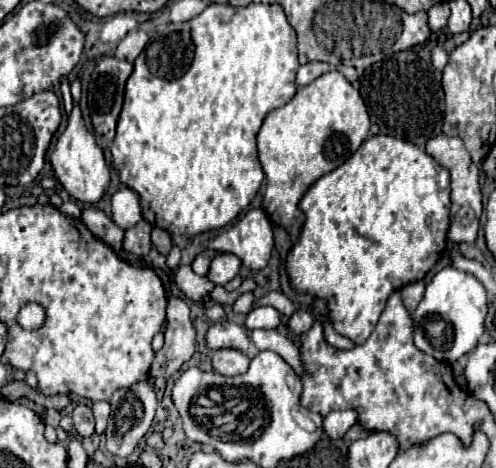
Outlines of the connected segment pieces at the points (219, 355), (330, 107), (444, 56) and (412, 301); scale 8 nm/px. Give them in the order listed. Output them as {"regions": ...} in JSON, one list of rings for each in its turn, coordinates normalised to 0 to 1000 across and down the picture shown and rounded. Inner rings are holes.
{"regions":[[[[442,746],[429,754],[429,788],[446,801],[486,801],[502,788],[502,763],[478,746]]],[[[683,152],[655,156],[631,177],[603,186],[579,224],[550,233],[518,288],[522,344],[538,378],[530,447],[546,476],[571,485],[595,515],[615,476],[615,459],[599,442],[607,421],[647,374],[679,361],[720,323],[740,297],[744,271],[744,241],[724,194]]],[[[877,98],[871,109],[871,141],[877,147],[893,150],[897,139],[903,135],[903,113],[897,109],[895,103],[887,98]]],[[[837,600],[837,605],[825,605],[817,613],[808,613],[808,630],[813,630],[813,647],[825,665],[833,665],[849,635],[853,635],[853,622],[857,622],[857,605],[853,600]]]]}

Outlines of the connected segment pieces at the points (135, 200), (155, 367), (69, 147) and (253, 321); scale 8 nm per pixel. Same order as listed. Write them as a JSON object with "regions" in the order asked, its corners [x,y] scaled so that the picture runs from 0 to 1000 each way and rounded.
{"regions":[[[[260,400],[228,412],[228,421],[224,421],[224,464],[244,489],[260,489],[276,472],[284,472],[280,417]]],[[[345,635],[337,647],[337,690],[333,690],[333,737],[313,759],[304,780],[308,806],[345,806],[369,776],[377,776],[393,754],[393,703],[385,686],[381,652]]],[[[147,229],[139,263],[135,263],[131,280],[119,288],[99,344],[111,365],[111,378],[119,382],[119,391],[131,400],[131,408],[143,421],[151,421],[155,429],[163,429],[171,438],[192,438],[208,421],[208,412],[220,395],[220,357],[212,348],[204,314],[192,306],[188,284],[179,284],[171,276],[159,229]]],[[[518,656],[494,682],[498,703],[558,703],[567,694],[567,669],[554,656]]]]}

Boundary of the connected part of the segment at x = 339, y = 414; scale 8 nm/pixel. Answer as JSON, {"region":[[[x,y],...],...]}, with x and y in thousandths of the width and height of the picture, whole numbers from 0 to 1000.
{"region":[[[708,874],[700,878],[667,878],[655,895],[651,895],[651,921],[663,938],[683,938],[692,934],[720,900],[720,882]]]}

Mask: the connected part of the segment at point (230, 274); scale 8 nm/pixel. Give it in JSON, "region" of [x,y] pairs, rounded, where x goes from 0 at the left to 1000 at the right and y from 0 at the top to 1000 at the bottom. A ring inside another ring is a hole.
{"region":[[[450,541],[425,558],[421,579],[417,579],[417,596],[425,596],[438,609],[454,609],[458,600],[466,600],[482,583],[482,571],[486,571],[486,558],[474,545]]]}

